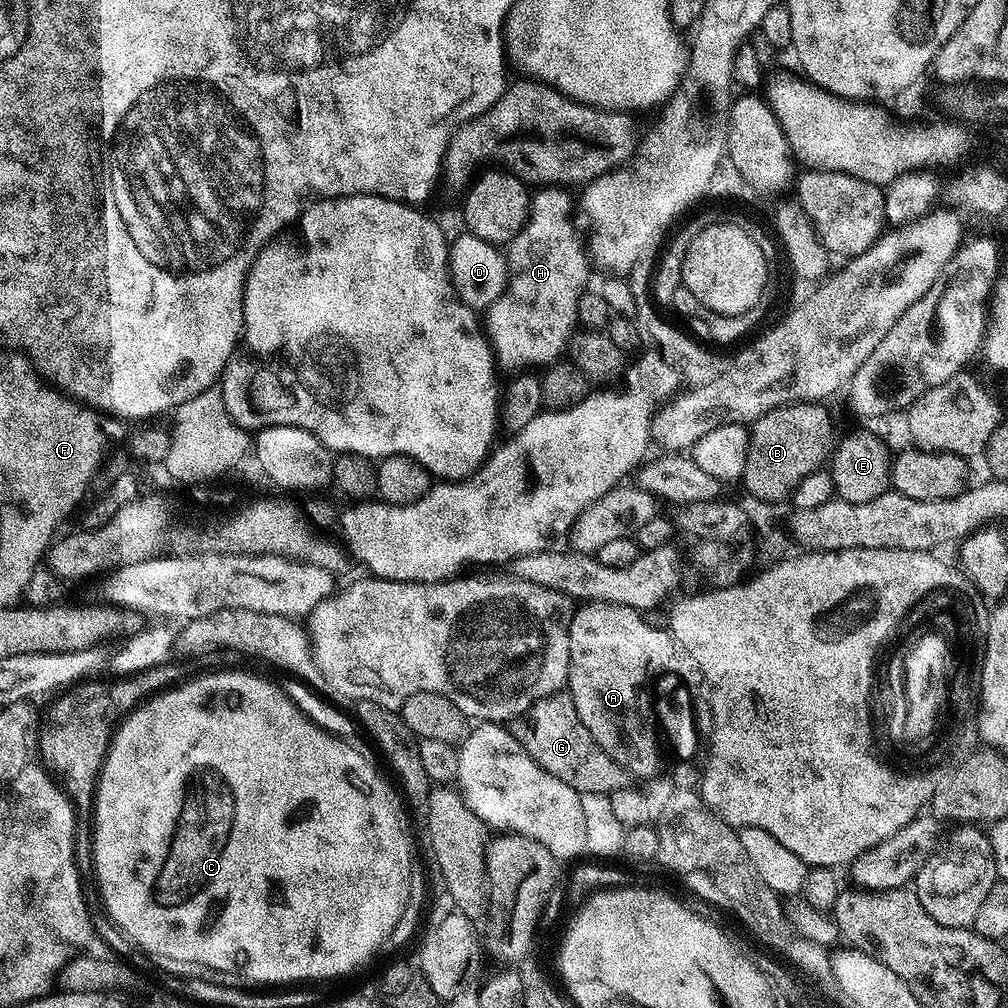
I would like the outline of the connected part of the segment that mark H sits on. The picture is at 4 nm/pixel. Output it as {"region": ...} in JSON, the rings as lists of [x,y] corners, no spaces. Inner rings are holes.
{"region":[[[544,186],[537,192],[540,193],[537,196],[535,193],[530,200],[528,223],[506,248],[508,285],[504,288],[504,293],[487,308],[485,316],[488,317],[483,317],[482,320],[495,363],[500,368],[540,370],[557,363],[565,355],[568,342],[577,331],[578,298],[582,298],[589,287],[590,262],[581,237],[580,240],[576,237],[576,228],[572,225],[573,197],[571,200],[564,193],[567,191],[560,186]]]}

